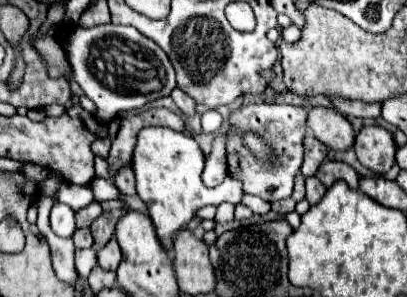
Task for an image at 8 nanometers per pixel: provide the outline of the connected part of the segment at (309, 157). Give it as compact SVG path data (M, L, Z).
M311 133L305 137L305 161L303 161L303 167L301 167L301 173L303 177L313 177L319 169L319 165L325 161L327 157L327 147L315 139Z

